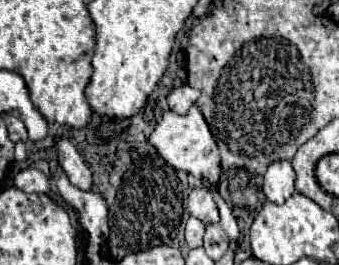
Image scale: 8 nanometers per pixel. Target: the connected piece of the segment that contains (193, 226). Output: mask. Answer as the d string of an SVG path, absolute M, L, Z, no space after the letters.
M190 216L188 222L186 222L186 242L190 248L196 248L196 246L202 246L202 236L204 236L204 224Z

